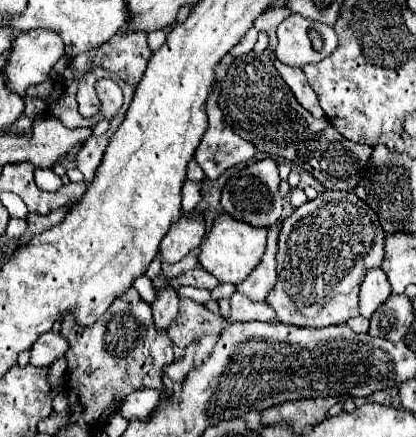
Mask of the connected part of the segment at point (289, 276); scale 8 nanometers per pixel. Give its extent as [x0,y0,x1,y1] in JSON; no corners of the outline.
[266,191,386,327]

